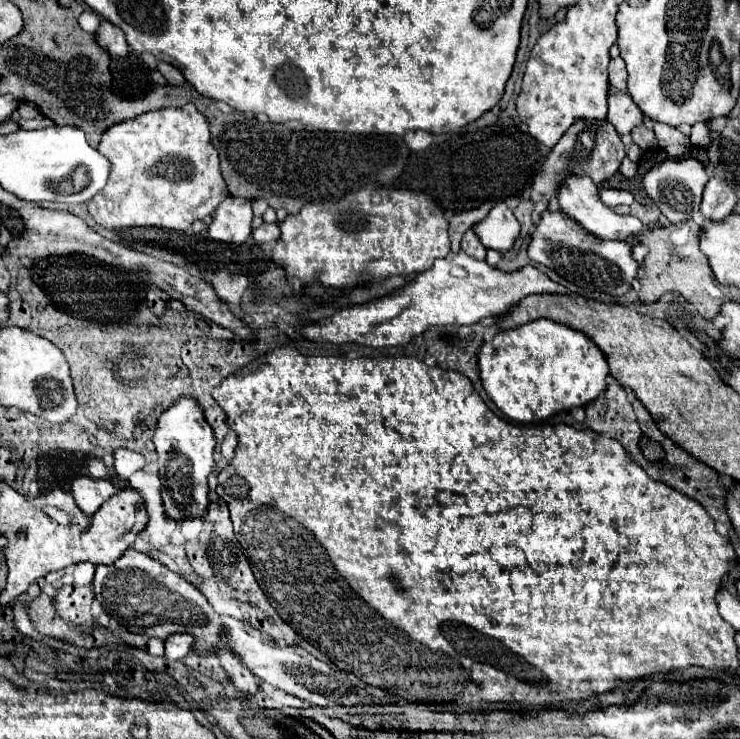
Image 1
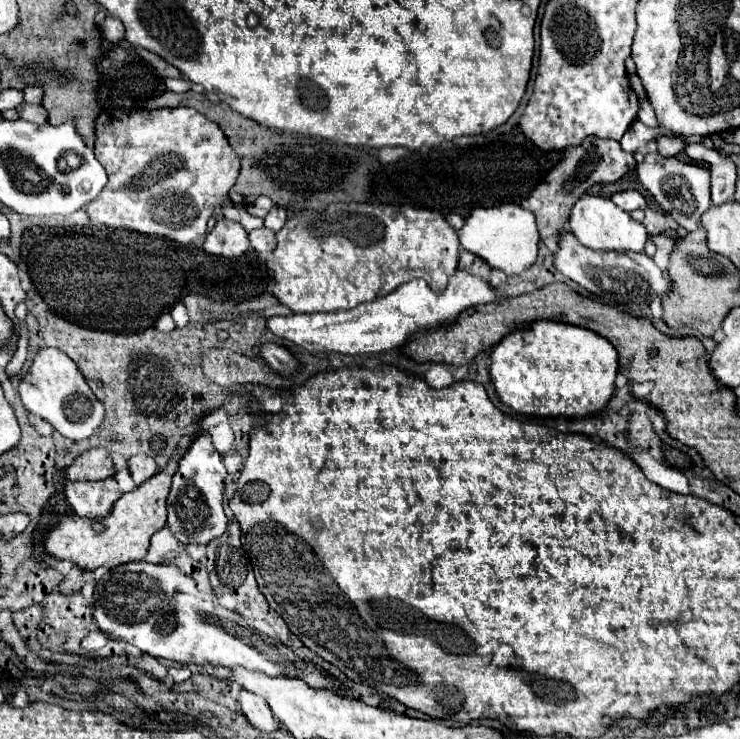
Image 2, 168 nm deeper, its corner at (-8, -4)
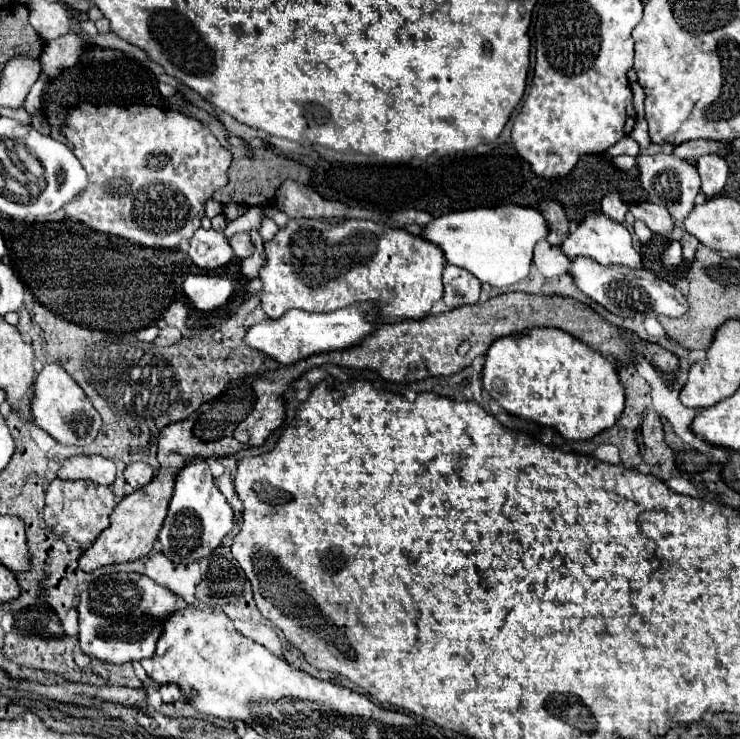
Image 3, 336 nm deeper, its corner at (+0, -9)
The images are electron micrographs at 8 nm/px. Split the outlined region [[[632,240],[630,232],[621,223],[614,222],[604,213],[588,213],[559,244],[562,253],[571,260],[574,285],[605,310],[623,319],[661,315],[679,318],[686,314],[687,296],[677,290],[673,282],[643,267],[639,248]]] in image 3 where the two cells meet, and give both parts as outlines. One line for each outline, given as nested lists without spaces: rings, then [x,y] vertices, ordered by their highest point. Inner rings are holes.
[[[588,213],[586,218],[579,222],[576,228],[572,228],[568,237],[559,244],[562,253],[573,261],[578,257],[590,258],[602,266],[624,266],[637,270],[643,267],[642,257],[638,246],[632,243],[632,236],[626,228],[618,222],[605,216],[604,213]]]
[[[578,257],[571,261],[572,279],[577,289],[586,294],[608,312],[619,317],[669,316],[679,318],[688,310],[687,296],[676,289],[673,282],[660,278],[654,271],[640,267],[637,270],[624,266],[602,266],[590,258]]]

